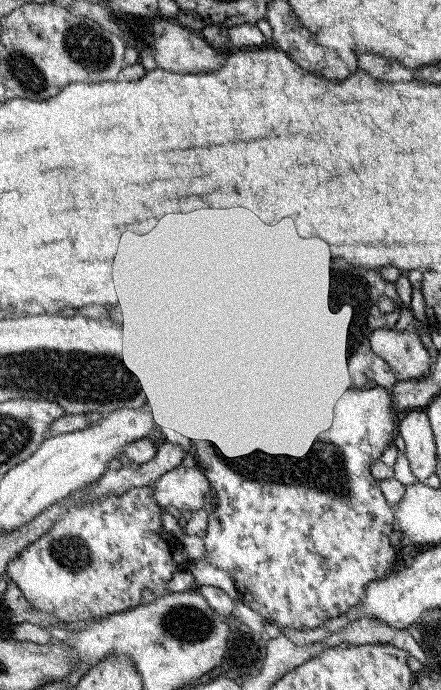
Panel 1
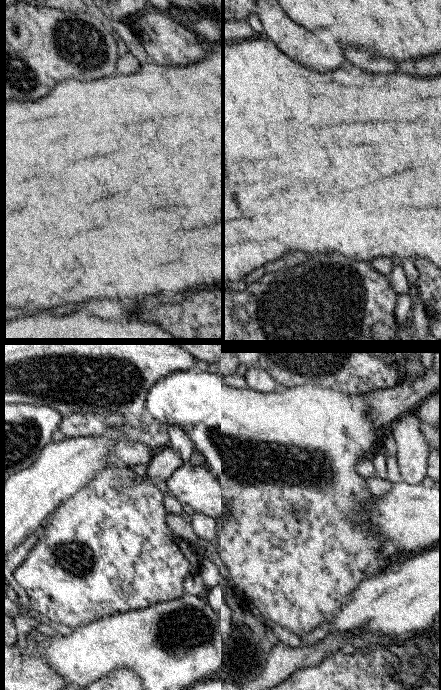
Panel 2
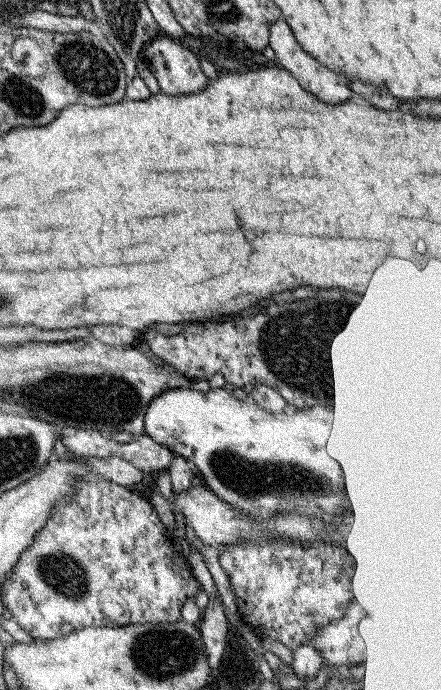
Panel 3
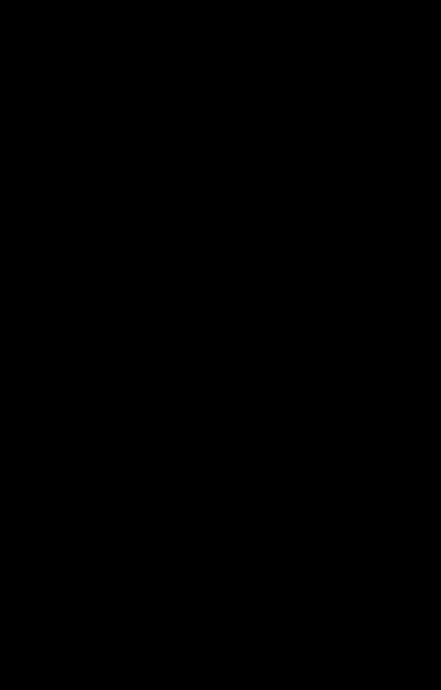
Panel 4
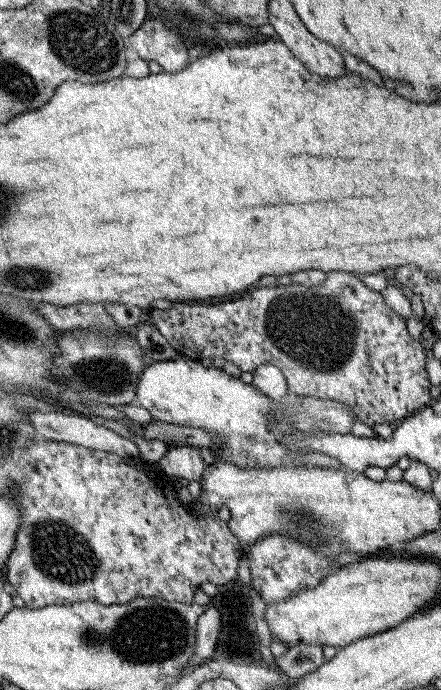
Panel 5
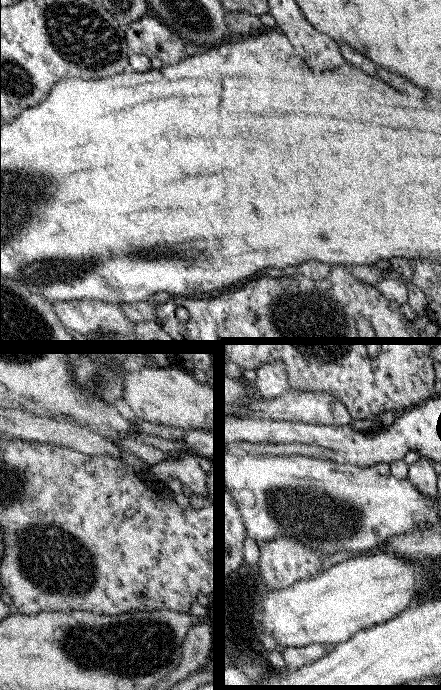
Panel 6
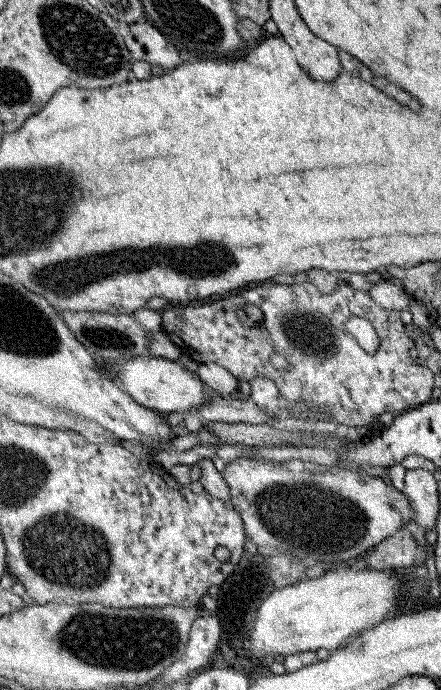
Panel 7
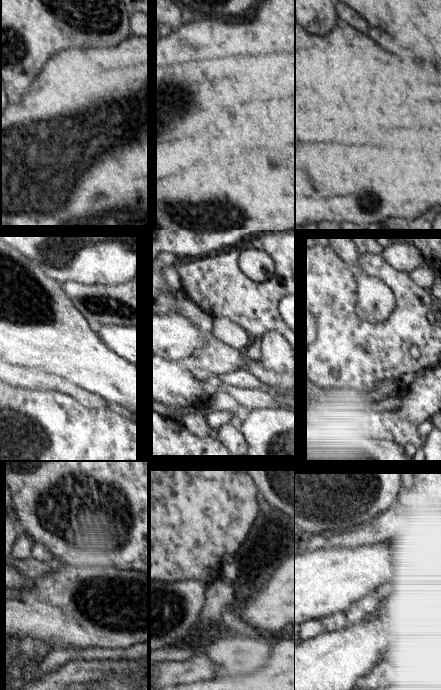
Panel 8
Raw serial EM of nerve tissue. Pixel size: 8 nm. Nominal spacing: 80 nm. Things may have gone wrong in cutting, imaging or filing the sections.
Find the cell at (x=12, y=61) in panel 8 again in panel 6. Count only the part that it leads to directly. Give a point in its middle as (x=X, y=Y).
(x=24, y=48)

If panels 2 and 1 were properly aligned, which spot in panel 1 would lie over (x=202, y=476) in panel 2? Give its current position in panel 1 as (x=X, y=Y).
(x=199, y=475)

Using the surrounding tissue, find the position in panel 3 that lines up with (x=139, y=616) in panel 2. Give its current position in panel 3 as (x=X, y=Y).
(x=131, y=636)

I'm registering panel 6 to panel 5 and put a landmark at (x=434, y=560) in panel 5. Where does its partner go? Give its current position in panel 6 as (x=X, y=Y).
(x=438, y=555)

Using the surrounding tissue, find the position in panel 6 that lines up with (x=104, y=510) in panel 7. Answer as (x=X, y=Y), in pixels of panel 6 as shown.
(x=96, y=518)

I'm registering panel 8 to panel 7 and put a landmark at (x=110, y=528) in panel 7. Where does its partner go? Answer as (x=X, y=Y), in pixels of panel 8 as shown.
(x=125, y=490)

